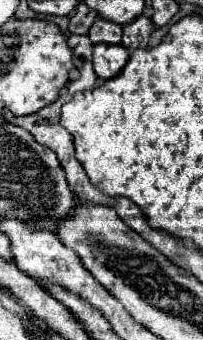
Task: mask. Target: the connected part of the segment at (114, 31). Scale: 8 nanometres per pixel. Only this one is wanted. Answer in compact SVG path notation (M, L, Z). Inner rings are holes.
M97 17L95 23L91 25L91 31L89 31L89 39L91 43L107 43L107 45L119 45L121 43L121 25L113 23L113 21L107 21L107 19L101 19Z

